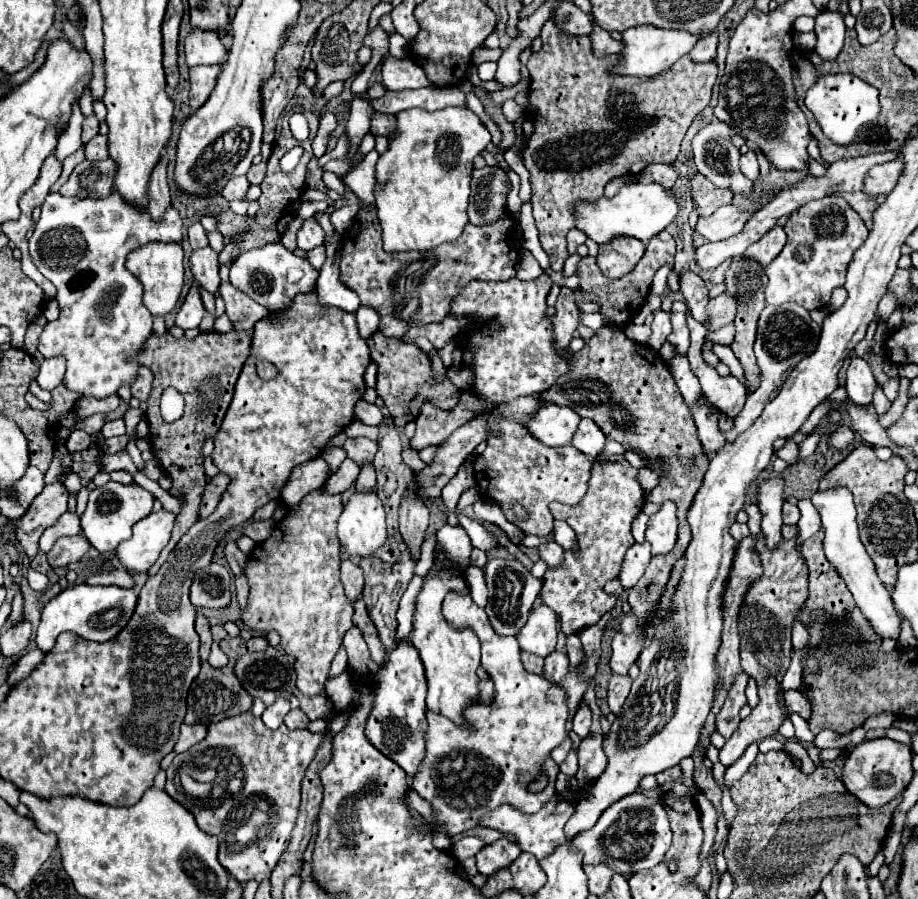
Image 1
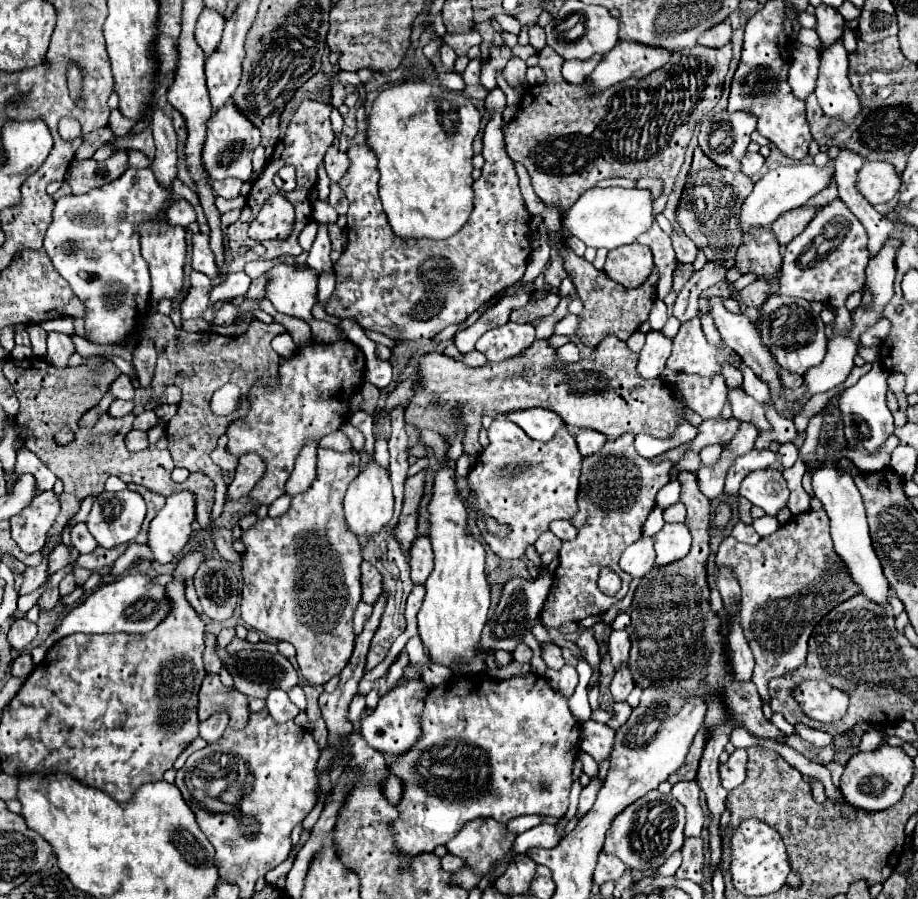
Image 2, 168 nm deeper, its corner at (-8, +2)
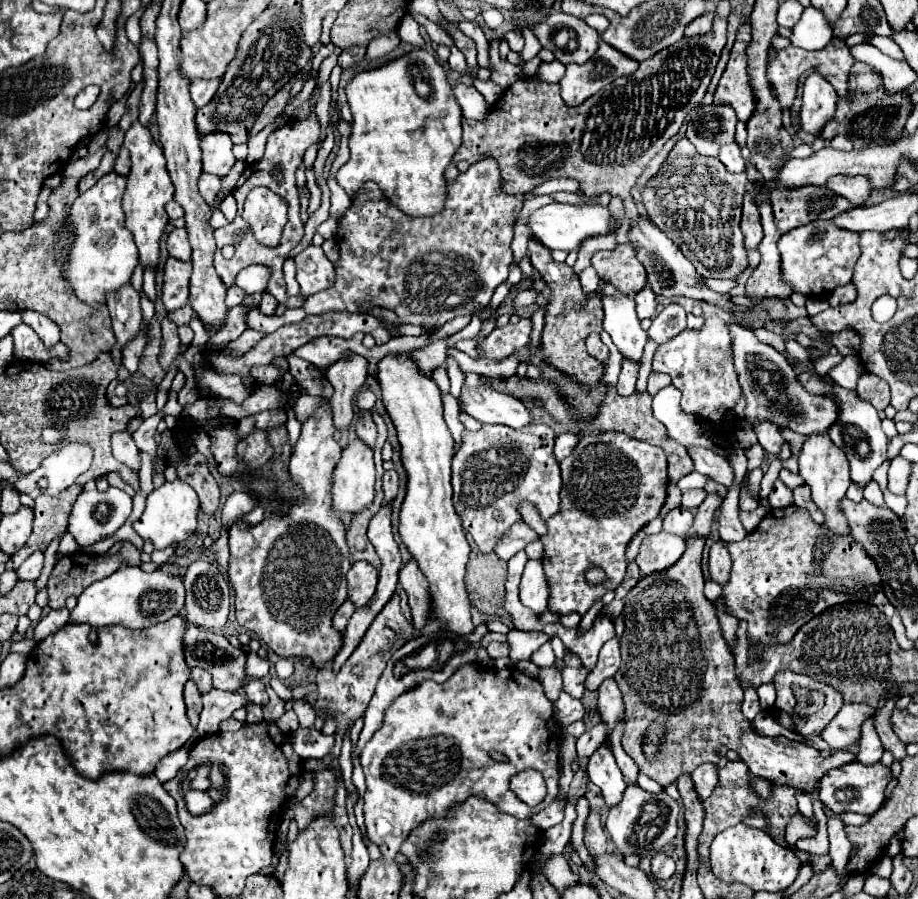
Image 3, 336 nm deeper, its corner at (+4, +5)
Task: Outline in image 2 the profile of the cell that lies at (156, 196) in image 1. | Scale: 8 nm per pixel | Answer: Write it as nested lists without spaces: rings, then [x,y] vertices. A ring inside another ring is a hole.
[[[155,110],[151,118],[151,130],[155,138],[155,158],[151,160],[151,170],[157,182],[165,188],[177,178],[177,136],[171,118],[163,110]]]

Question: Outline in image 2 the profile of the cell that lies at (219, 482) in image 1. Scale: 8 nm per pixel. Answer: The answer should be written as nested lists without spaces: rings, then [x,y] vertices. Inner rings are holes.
[[[245,454],[245,458],[239,458],[239,466],[235,470],[233,482],[227,488],[227,498],[229,500],[239,500],[247,496],[247,492],[257,484],[261,474],[265,472],[265,464],[257,454]]]

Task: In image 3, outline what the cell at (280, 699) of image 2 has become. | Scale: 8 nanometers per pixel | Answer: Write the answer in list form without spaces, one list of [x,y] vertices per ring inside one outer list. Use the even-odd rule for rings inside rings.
[[[251,679],[249,683],[245,683],[245,695],[255,703],[255,705],[267,705],[267,701],[269,701],[269,697],[267,697],[267,693],[265,693],[265,685],[261,683],[261,679]]]

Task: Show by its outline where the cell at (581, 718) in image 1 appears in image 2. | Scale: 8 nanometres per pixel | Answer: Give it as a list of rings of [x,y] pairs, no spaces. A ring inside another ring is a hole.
[[[587,720],[581,724],[579,746],[581,746],[581,750],[589,752],[597,762],[605,760],[611,754],[613,738],[615,738],[615,732],[601,722]]]

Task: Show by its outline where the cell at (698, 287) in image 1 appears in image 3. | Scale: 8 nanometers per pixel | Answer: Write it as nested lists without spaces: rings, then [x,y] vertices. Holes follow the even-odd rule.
[[[731,323],[729,329],[731,329],[729,335],[733,339],[735,369],[747,401],[747,407],[745,407],[747,423],[753,427],[761,421],[771,421],[777,427],[789,427],[799,435],[827,433],[829,427],[839,419],[839,407],[833,401],[833,397],[813,395],[805,391],[805,387],[797,379],[795,369],[785,361],[785,357],[777,353],[773,347],[761,343],[753,331],[737,323]]]

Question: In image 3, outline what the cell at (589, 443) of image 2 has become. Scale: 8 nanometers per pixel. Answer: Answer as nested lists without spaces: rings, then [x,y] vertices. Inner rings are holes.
[[[563,433],[563,435],[559,435],[557,439],[555,439],[555,447],[553,447],[553,455],[555,455],[555,459],[557,461],[563,461],[571,451],[573,451],[573,447],[577,445],[577,435],[573,435],[573,433]]]

